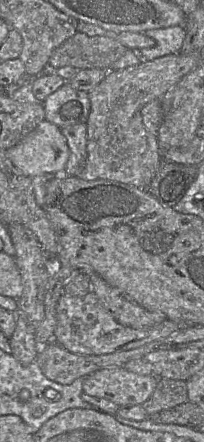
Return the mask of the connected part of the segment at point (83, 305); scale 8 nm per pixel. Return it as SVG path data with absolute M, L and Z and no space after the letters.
M90 291L85 296L63 294L57 308L57 325L53 341L68 351L81 355L105 355L140 348L176 334L184 325L165 319L146 329L133 329L118 323L104 308L97 295Z

